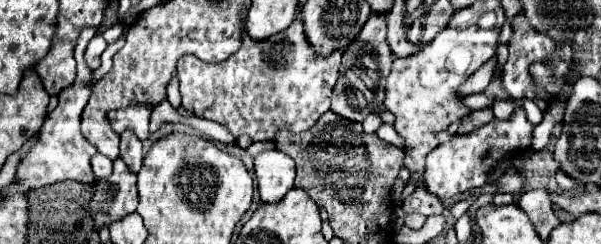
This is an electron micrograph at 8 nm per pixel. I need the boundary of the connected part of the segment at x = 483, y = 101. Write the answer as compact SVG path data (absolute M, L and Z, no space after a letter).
M502 77L496 81L492 81L482 93L476 93L476 95L468 95L462 99L462 103L470 109L484 109L484 107L492 107L492 103L496 99L508 99L510 95L506 93L506 90L502 87Z

